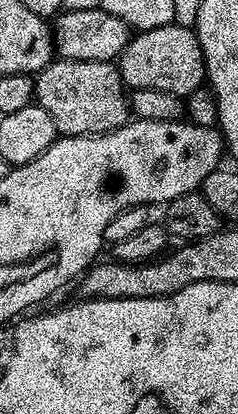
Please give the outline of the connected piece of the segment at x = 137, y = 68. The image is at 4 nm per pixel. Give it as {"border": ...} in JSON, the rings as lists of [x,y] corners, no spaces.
{"border":[[[169,25],[165,28],[138,31],[117,59],[124,86],[132,91],[157,89],[160,92],[186,96],[204,85],[207,77],[201,44],[189,26]]]}

